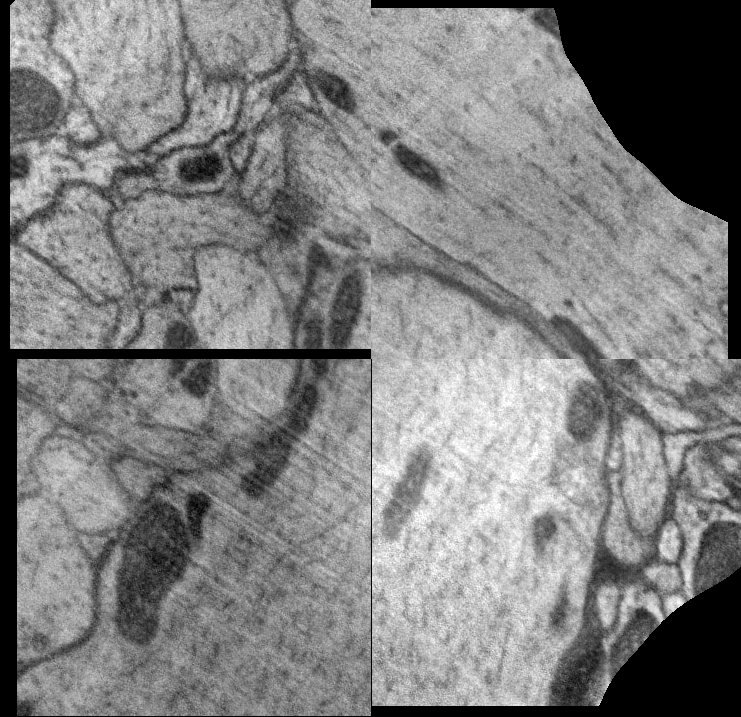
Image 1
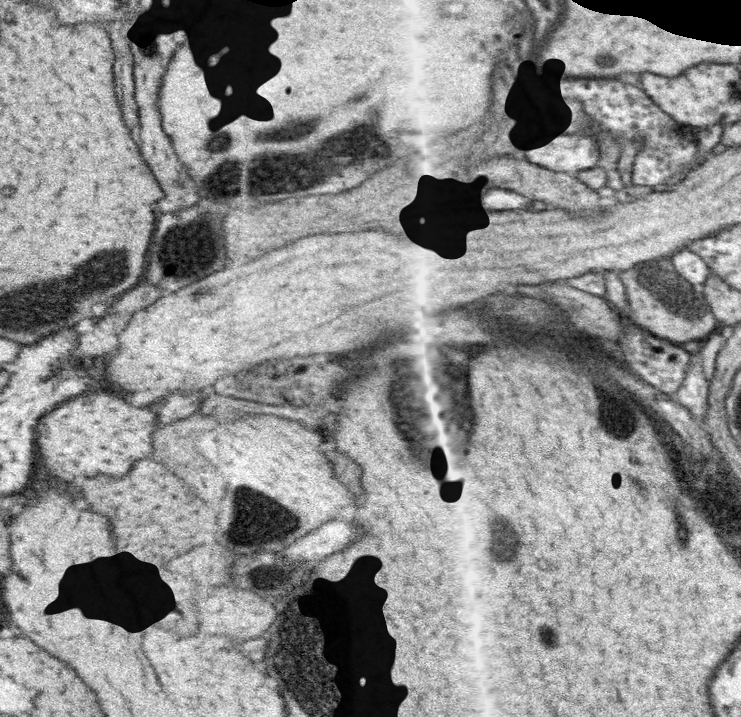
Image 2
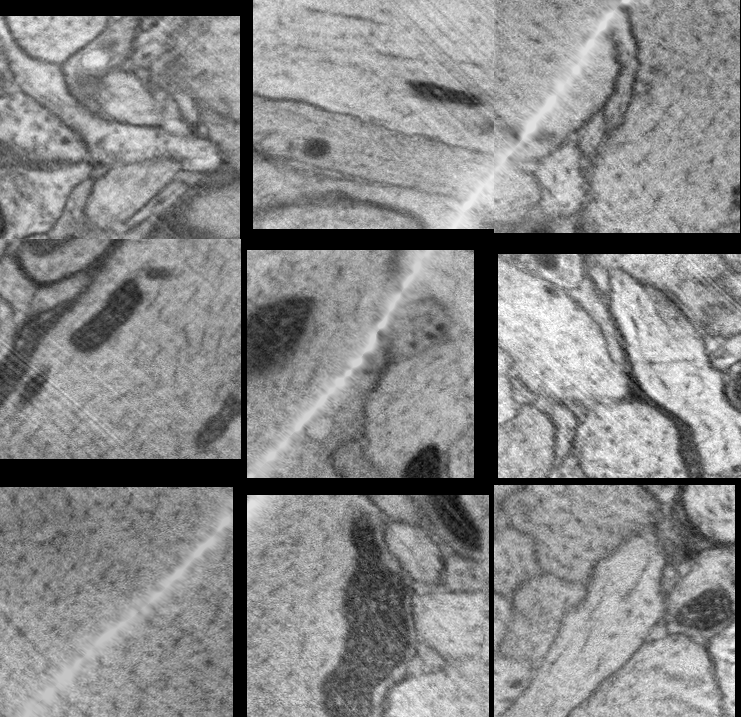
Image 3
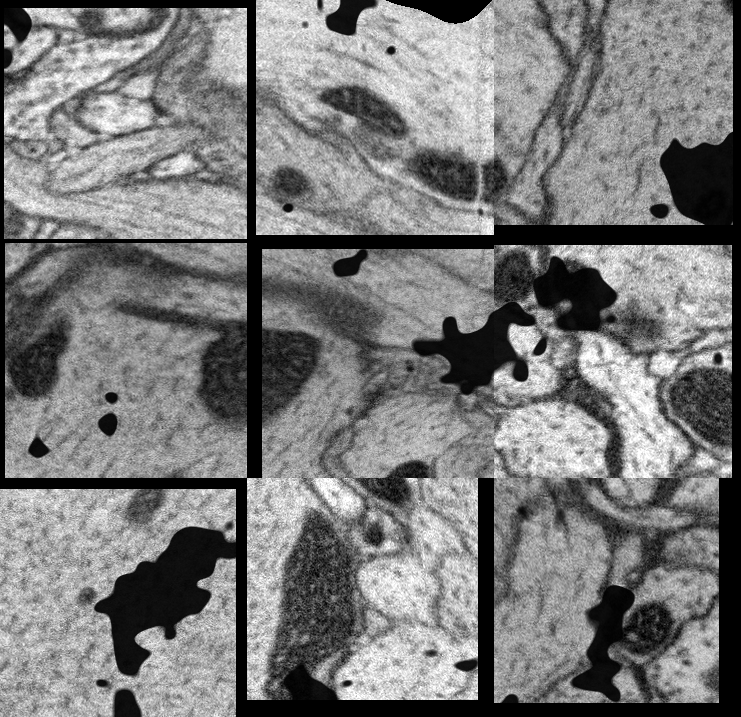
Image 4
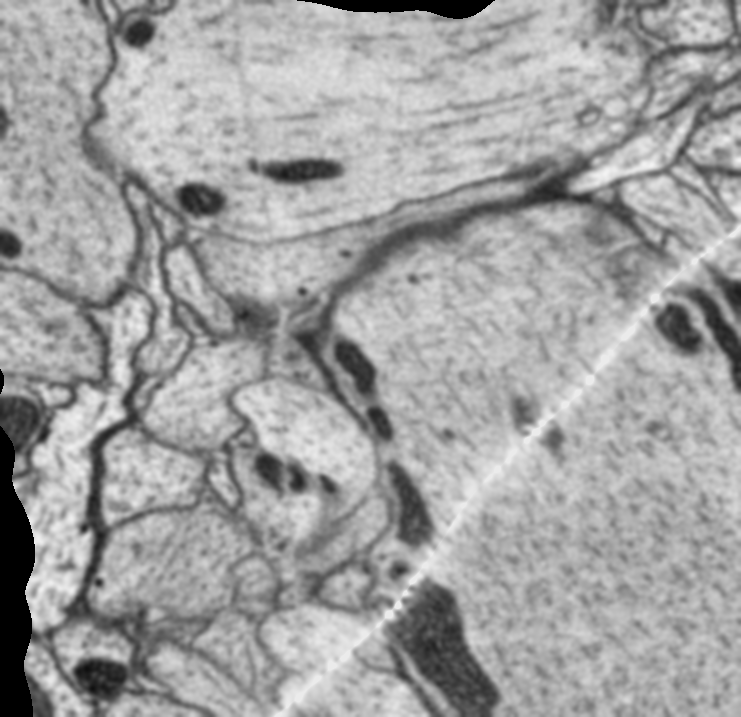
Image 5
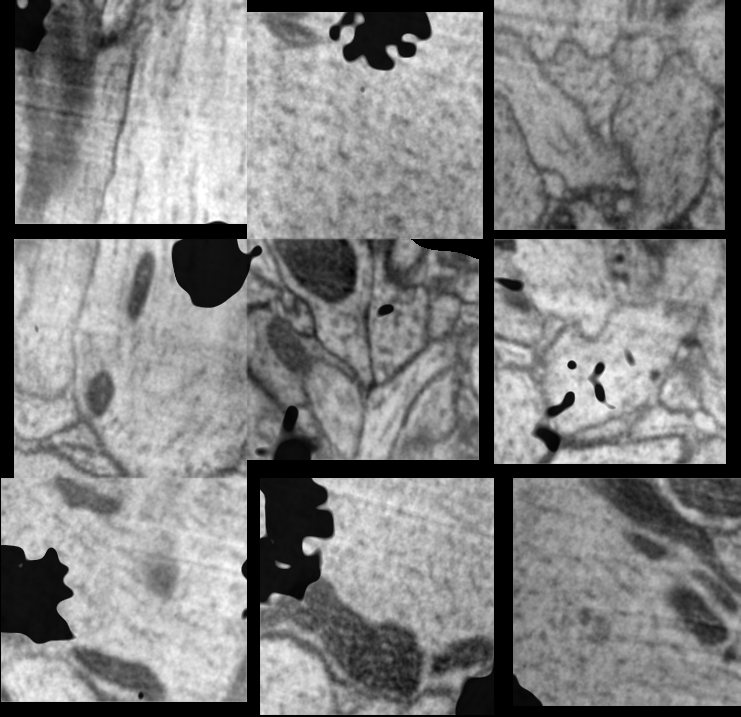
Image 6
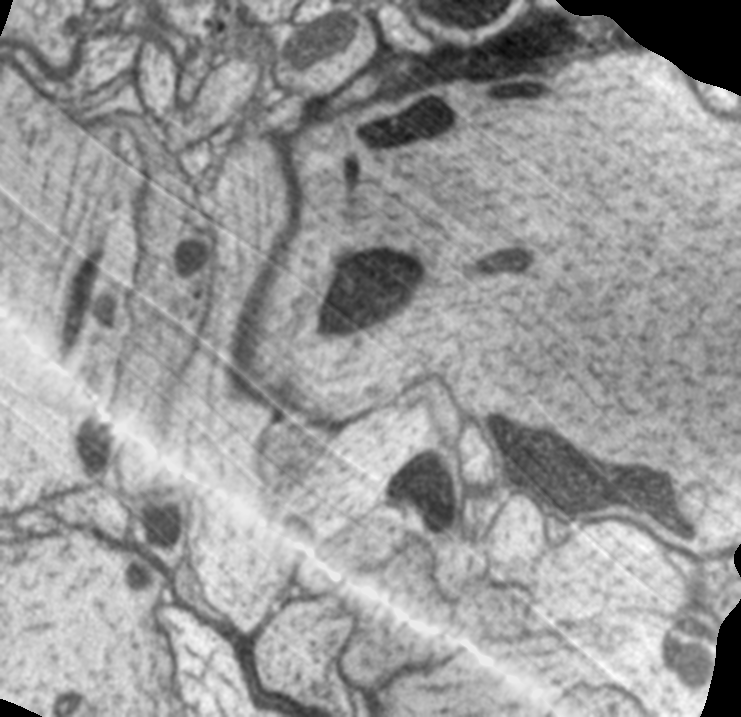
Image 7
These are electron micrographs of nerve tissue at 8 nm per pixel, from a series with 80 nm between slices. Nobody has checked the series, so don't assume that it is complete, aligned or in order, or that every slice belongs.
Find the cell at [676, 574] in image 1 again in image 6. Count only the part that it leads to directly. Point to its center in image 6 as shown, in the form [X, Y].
[250, 288]

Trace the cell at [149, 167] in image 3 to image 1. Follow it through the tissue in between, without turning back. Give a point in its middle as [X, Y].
[646, 491]

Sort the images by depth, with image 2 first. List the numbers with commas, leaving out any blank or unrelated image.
2, 4, 7, 3, 6, 5, 1

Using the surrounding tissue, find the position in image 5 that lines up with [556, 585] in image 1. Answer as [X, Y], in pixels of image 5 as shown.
[722, 345]

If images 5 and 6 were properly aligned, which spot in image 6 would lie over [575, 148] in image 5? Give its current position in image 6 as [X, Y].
[147, 10]

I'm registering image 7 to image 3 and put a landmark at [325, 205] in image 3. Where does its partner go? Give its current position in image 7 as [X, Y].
[255, 287]

